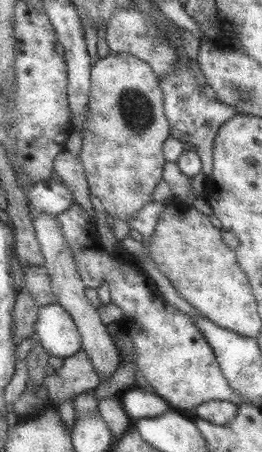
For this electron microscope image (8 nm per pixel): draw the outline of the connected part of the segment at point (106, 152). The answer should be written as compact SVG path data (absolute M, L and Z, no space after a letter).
M110 53L106 58L99 59L97 63L91 68L91 83L92 88L89 96L89 105L87 108L87 119L83 128L80 130L83 140L82 152L78 155L78 158L82 161L84 170L86 171L86 178L89 182L91 194L97 196L102 204L105 206L105 212L114 218L120 218L124 222L129 222L129 218L134 216L145 204L148 204L153 200L153 192L156 190L156 185L159 180L163 178L163 166L167 161L165 159L162 143L170 136L170 123L165 115L163 105L163 90L159 85L159 78L157 74L152 70L152 67L145 63L143 60L136 58L130 54L112 54Z

